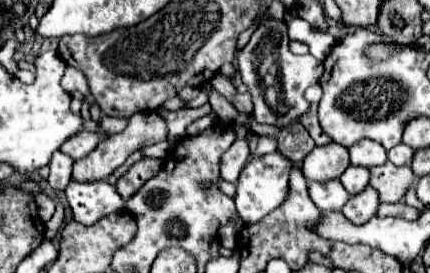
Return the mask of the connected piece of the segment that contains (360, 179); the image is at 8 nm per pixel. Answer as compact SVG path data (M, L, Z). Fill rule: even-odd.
M348 166L346 172L340 176L340 182L344 184L344 188L348 190L350 196L362 192L368 186L370 180L370 170L364 170L364 166Z

